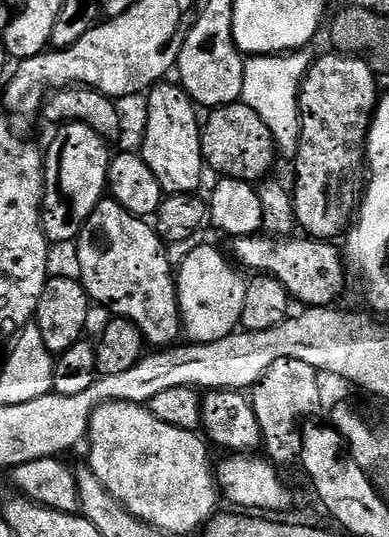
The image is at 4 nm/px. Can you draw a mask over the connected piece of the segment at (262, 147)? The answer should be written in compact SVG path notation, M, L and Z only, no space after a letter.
M229 103L223 107L213 108L205 116L202 128L202 157L207 168L219 171L219 176L227 179L245 179L261 181L271 174L274 162L280 159L278 146L274 143L272 133L264 121L260 121L260 113L249 107L247 103Z

